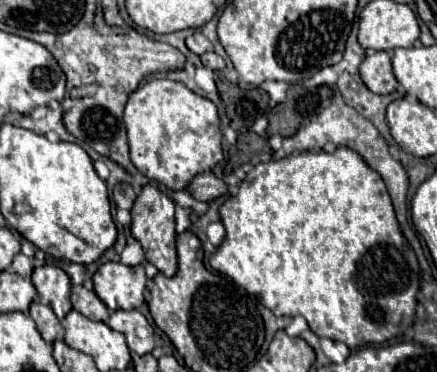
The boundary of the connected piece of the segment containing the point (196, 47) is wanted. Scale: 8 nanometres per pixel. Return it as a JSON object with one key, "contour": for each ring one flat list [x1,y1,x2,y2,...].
{"contour":[[194,31,194,35,190,35,190,37,186,39,186,45,188,45,188,49,190,49,192,53,196,53,196,55,202,55,202,53,214,49,212,43,210,43,200,31]]}

